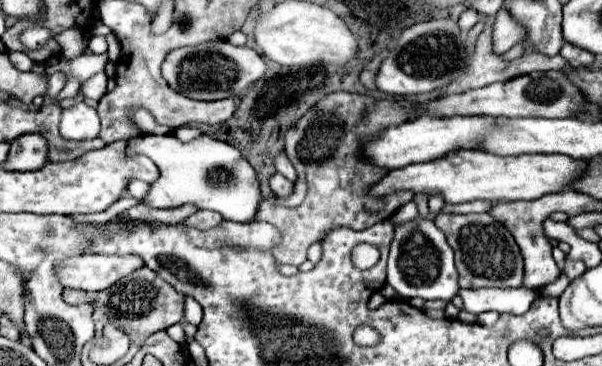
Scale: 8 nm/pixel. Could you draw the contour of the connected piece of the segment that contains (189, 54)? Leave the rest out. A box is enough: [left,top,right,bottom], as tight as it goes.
[162,41,266,101]

